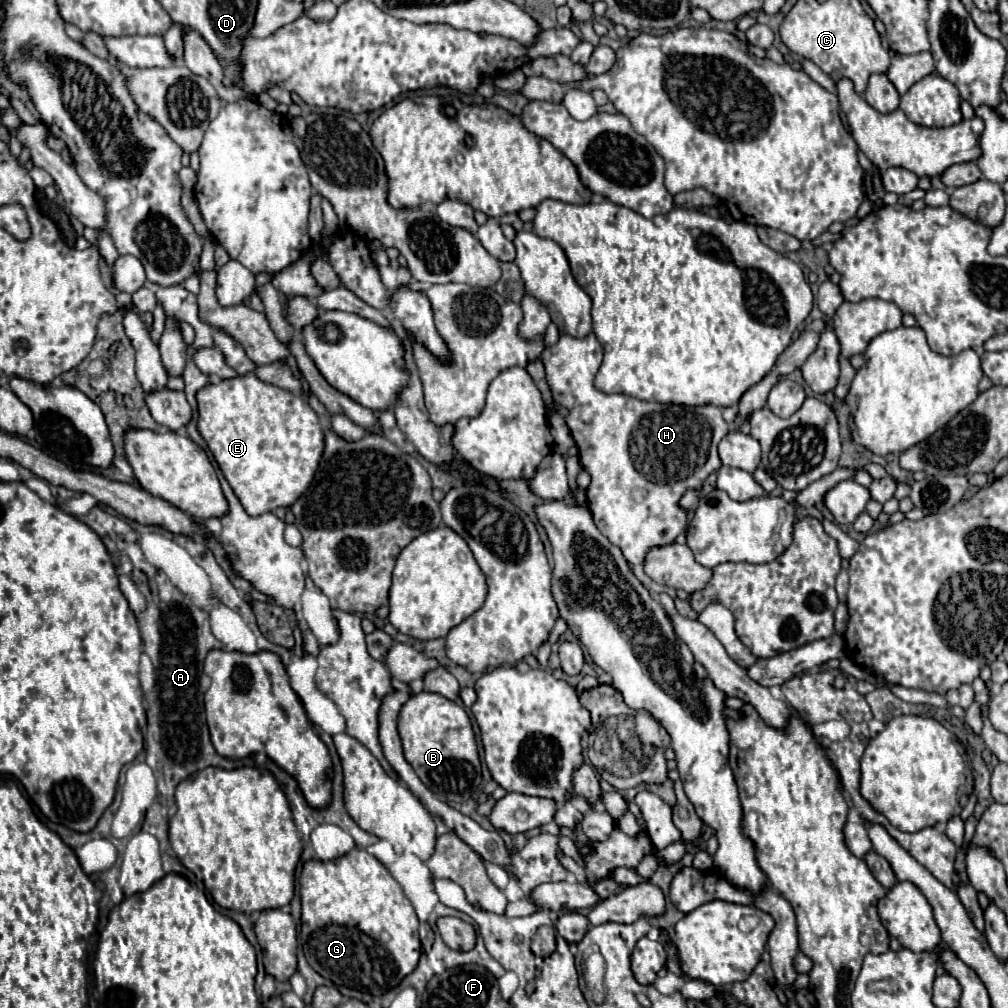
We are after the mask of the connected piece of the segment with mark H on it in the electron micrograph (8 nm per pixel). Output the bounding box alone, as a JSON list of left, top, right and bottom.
[542,332,728,564]

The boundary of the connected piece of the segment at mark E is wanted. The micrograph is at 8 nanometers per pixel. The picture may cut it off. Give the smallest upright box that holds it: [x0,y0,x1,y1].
[198,374,324,516]

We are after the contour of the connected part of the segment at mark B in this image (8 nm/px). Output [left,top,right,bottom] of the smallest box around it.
[398,692,482,802]

